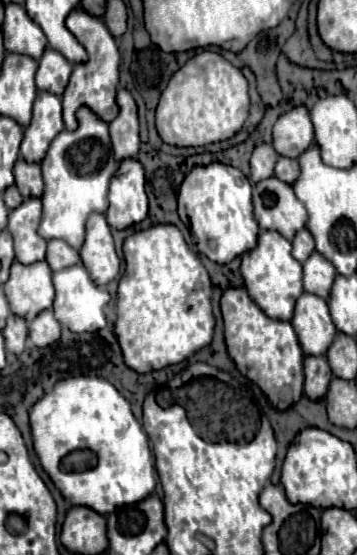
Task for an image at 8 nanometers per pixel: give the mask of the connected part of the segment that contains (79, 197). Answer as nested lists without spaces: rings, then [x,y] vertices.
[[[81,107],[77,111],[77,119],[79,127],[75,131],[61,131],[41,161],[45,193],[41,197],[43,221],[39,225],[39,235],[43,239],[63,239],[73,249],[81,249],[85,241],[87,217],[95,211],[107,211],[109,181],[117,171],[117,161],[113,157],[109,139],[109,125],[101,121],[89,107]]]

